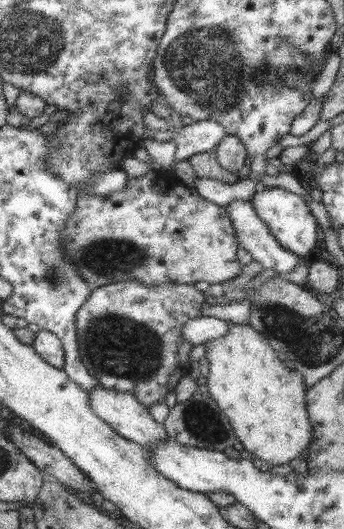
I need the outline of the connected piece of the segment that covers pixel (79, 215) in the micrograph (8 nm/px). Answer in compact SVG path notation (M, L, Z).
M148 171L140 177L127 177L124 190L106 196L92 196L80 188L74 214L64 222L62 255L78 271L89 290L122 282L137 280L144 286L160 286L167 282L190 284L206 282L220 284L240 274L241 266L235 253L237 232L230 223L226 208L202 199L192 187L184 185L177 176L162 171Z

